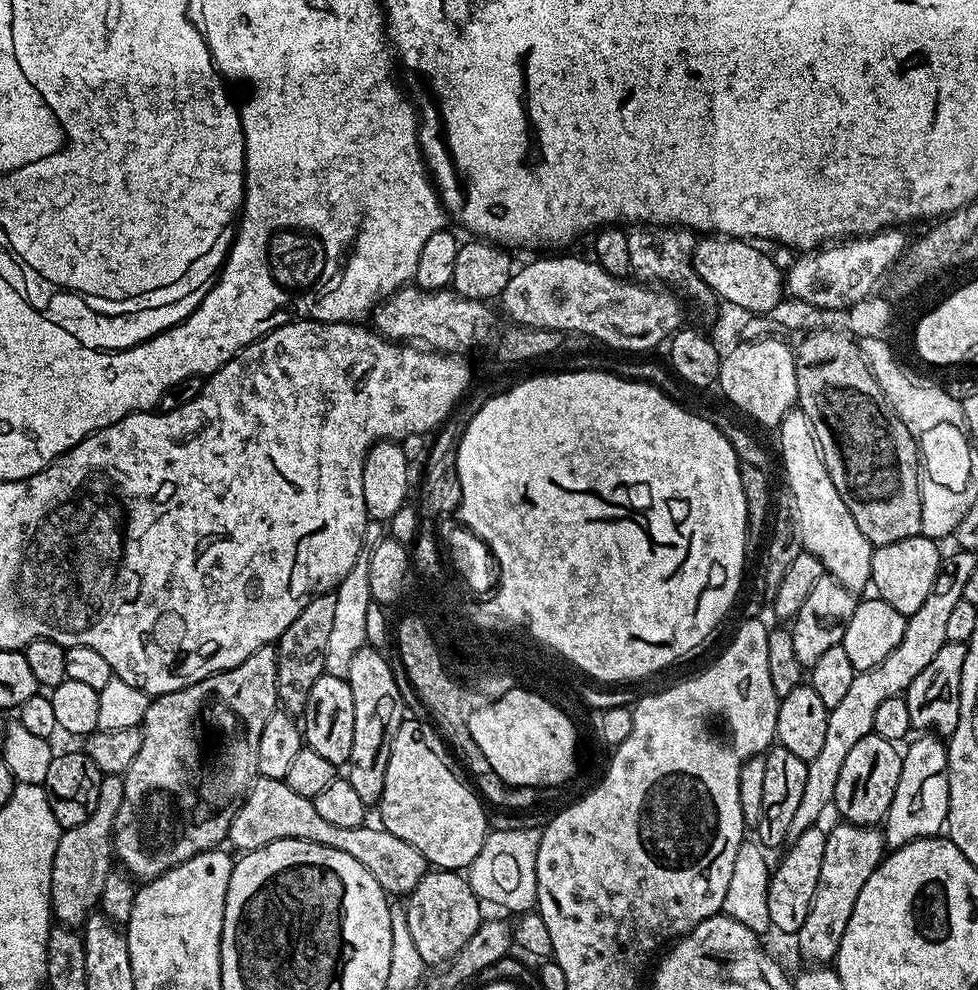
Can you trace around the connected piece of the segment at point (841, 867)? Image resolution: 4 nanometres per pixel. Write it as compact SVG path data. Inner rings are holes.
M836 822L826 832L826 850L822 850L822 870L818 870L818 886L806 914L806 922L794 933L800 956L812 966L828 966L833 963L840 949L842 934L848 932L850 914L854 914L854 902L866 886L866 878L886 855L884 833L879 827L866 824Z

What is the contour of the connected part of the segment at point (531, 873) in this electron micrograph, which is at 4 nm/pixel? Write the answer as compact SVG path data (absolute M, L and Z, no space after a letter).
M541 829L489 831L484 845L466 869L468 885L481 901L489 900L500 908L509 908L515 914L531 909L536 903L536 855L540 845Z

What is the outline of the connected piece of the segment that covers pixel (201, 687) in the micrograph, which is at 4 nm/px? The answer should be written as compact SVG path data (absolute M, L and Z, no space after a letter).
M269 646L254 650L254 654L250 654L250 658L246 658L242 662L238 662L238 666L227 668L224 672L215 672L213 676L208 676L205 680L194 682L194 686L186 686L177 692L155 697L155 699L149 703L142 725L142 746L138 746L138 754L134 754L134 762L130 762L128 769L122 773L124 777L122 806L118 808L116 821L112 827L112 846L115 859L122 865L124 871L137 881L147 882L149 880L156 880L162 874L169 872L174 866L178 866L182 862L186 862L190 858L194 858L203 852L211 852L219 849L221 845L227 841L232 816L235 814L240 801L244 799L248 789L251 788L252 781L257 779L258 776L256 771L256 751L258 750L258 744L244 744L244 736L246 736L248 730L240 730L240 732L238 732L238 728L236 728L236 730L228 730L228 728L224 728L224 726L220 724L220 720L218 720L220 712L216 712L216 710L220 710L220 706L224 706L224 704L214 704L214 706L218 706L218 708L212 708L212 706L208 708L208 706L204 704L204 700L206 700L206 702L208 702L208 700L212 702L214 696L228 696L228 684L242 684L242 680L256 680L256 676L276 676L275 647Z

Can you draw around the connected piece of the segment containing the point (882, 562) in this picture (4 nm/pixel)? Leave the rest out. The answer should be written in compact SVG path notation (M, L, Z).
M923 534L914 538L906 538L902 542L890 542L879 545L872 553L871 587L876 587L875 595L885 600L894 610L898 610L904 617L914 615L922 606L926 596L934 586L935 576L938 574L942 552L936 549L937 541Z

